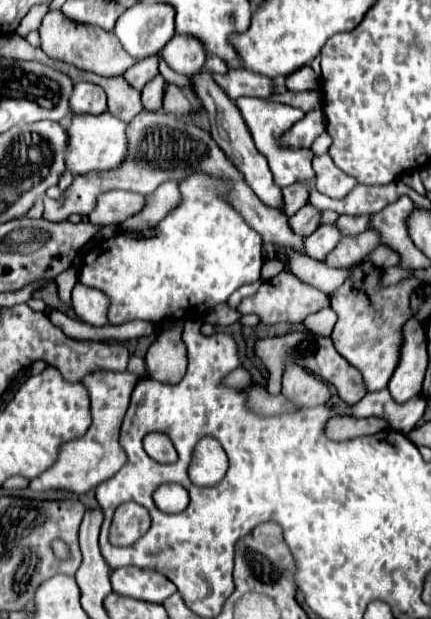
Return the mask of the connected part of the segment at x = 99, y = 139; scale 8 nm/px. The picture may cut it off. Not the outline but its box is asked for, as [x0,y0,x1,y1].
[67,112,127,174]

